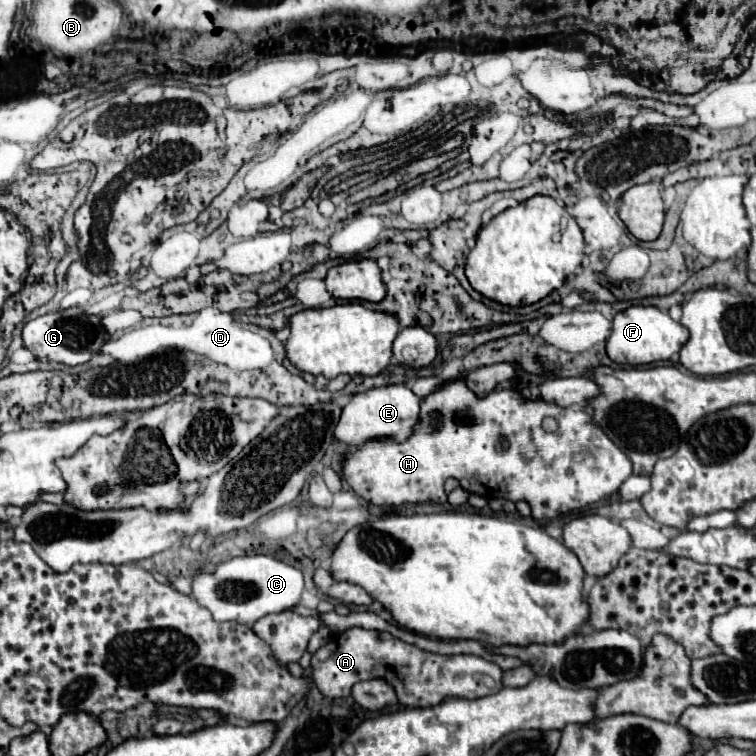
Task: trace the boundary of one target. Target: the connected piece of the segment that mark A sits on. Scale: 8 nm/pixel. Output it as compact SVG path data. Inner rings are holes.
M350 628L342 634L332 634L328 644L312 656L312 678L316 688L328 698L346 698L352 694L354 684L382 678L396 690L398 702L408 708L436 706L450 696L478 700L502 688L502 670L492 662L466 654L440 656L424 652L394 638L390 632L366 628Z

